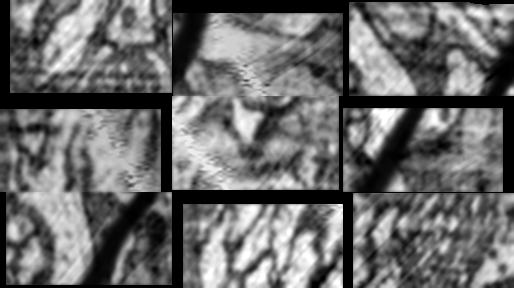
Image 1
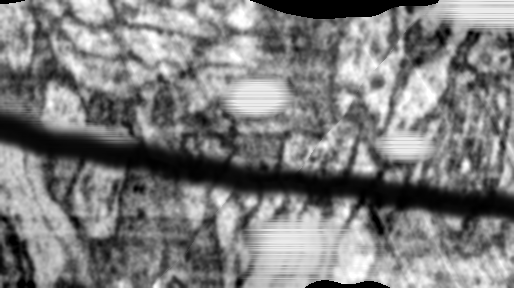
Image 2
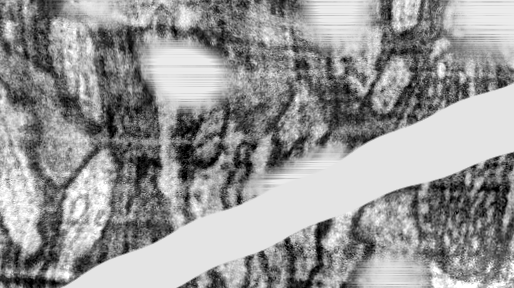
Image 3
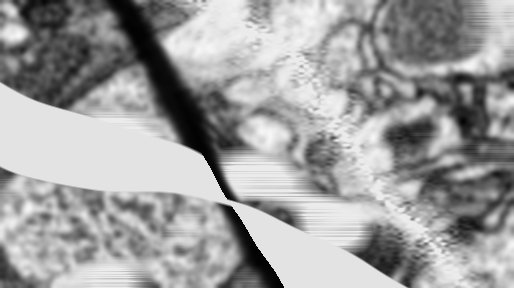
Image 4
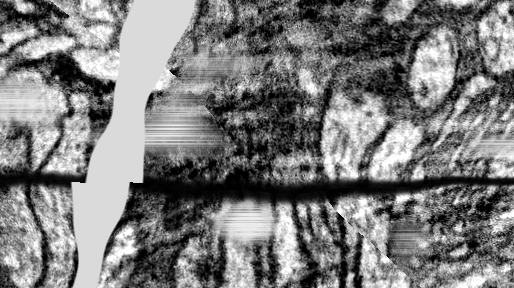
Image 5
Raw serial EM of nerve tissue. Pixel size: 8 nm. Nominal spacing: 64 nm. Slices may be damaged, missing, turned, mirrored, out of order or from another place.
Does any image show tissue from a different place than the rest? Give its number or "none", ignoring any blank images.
4

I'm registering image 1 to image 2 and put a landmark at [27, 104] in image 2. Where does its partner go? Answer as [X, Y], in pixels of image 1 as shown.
[424, 74]

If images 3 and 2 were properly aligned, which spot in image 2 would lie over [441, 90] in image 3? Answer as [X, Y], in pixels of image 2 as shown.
[461, 127]

